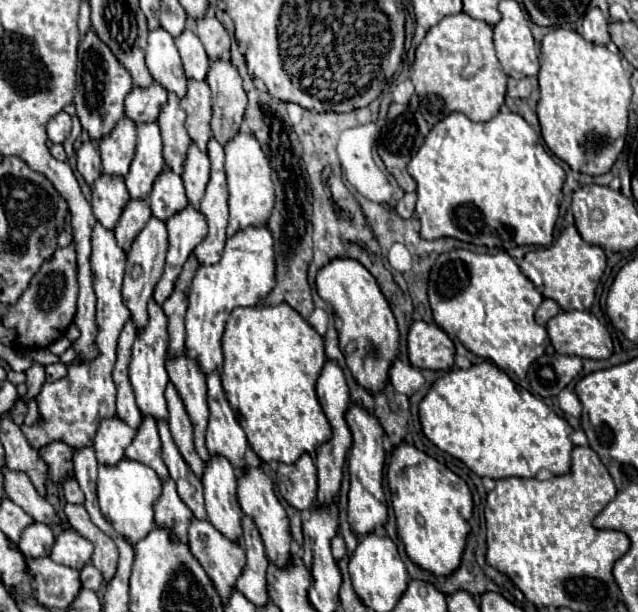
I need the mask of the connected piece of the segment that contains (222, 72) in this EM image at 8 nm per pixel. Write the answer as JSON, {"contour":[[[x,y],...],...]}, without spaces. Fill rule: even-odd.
{"contour":[[[221,59],[211,63],[207,83],[211,87],[213,101],[213,139],[221,145],[227,145],[241,131],[241,123],[247,109],[247,95],[243,91],[243,83],[237,69]]]}

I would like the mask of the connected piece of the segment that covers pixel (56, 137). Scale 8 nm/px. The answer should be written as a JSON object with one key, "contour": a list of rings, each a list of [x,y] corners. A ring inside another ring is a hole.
{"contour":[[[61,111],[47,123],[47,135],[53,143],[63,143],[71,133],[71,117]]]}

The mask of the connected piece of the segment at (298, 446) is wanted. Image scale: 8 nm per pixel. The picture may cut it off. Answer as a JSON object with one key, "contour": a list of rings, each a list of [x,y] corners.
{"contour":[[[287,303],[275,307],[237,307],[229,315],[223,335],[221,383],[251,449],[261,461],[279,461],[289,465],[295,463],[303,453],[309,453],[316,461],[317,447],[331,439],[331,425],[315,393],[315,383],[325,361],[327,357],[323,351],[323,337]]]}

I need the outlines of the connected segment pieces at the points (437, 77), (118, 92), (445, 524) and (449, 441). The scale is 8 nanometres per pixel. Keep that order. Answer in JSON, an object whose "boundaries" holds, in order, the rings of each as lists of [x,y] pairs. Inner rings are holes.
{"boundaries":[[[[467,13],[447,15],[431,27],[415,51],[411,81],[419,97],[419,111],[429,125],[459,111],[471,121],[489,121],[505,101],[507,75],[503,73],[493,47],[493,27]]],[[[89,31],[79,43],[77,93],[73,103],[77,107],[77,115],[81,119],[83,131],[87,131],[87,135],[93,141],[99,143],[101,139],[105,139],[115,129],[115,125],[123,119],[123,101],[131,89],[133,89],[131,75],[117,63],[117,59],[113,59],[109,47],[105,47],[105,43],[101,43],[97,35]]],[[[405,441],[391,451],[387,483],[391,491],[391,505],[397,517],[397,535],[405,543],[409,559],[435,575],[453,571],[453,567],[457,567],[461,561],[461,551],[465,549],[469,519],[473,513],[473,499],[467,483],[445,465],[437,463],[423,451],[415,449],[415,445]],[[417,515],[423,517],[423,525],[419,525]]],[[[483,361],[479,365],[473,365],[471,369],[451,369],[447,371],[443,377],[439,377],[433,387],[429,389],[429,393],[425,395],[425,399],[421,401],[419,405],[419,419],[421,419],[421,429],[425,433],[425,437],[429,441],[433,441],[441,451],[461,459],[471,471],[475,471],[479,477],[489,477],[489,479],[507,479],[507,477],[537,477],[541,471],[549,471],[551,475],[565,475],[571,471],[571,449],[573,449],[573,443],[571,443],[571,433],[573,433],[573,427],[563,419],[559,417],[557,413],[553,413],[541,399],[533,397],[527,389],[515,385],[501,369],[497,369],[493,363],[489,361]]]]}

